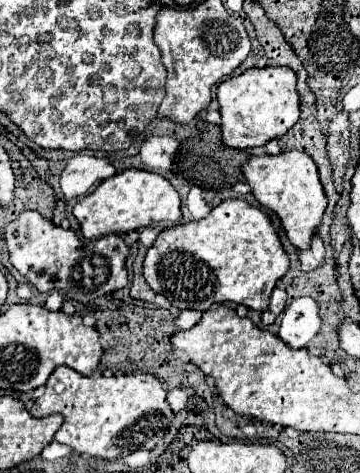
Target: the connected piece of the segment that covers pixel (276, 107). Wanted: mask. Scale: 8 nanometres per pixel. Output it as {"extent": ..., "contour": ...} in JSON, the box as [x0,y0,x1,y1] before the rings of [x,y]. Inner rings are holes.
{"extent":[217,67,301,149],"contour":[[[287,67],[247,69],[239,77],[227,79],[217,89],[221,105],[221,133],[223,143],[233,149],[249,149],[265,145],[271,139],[285,135],[301,115],[297,93],[297,73]]]}

